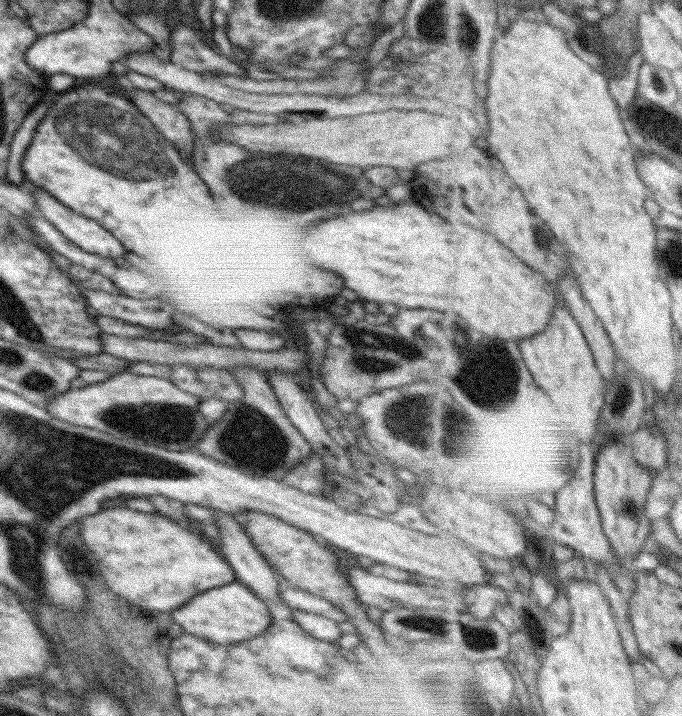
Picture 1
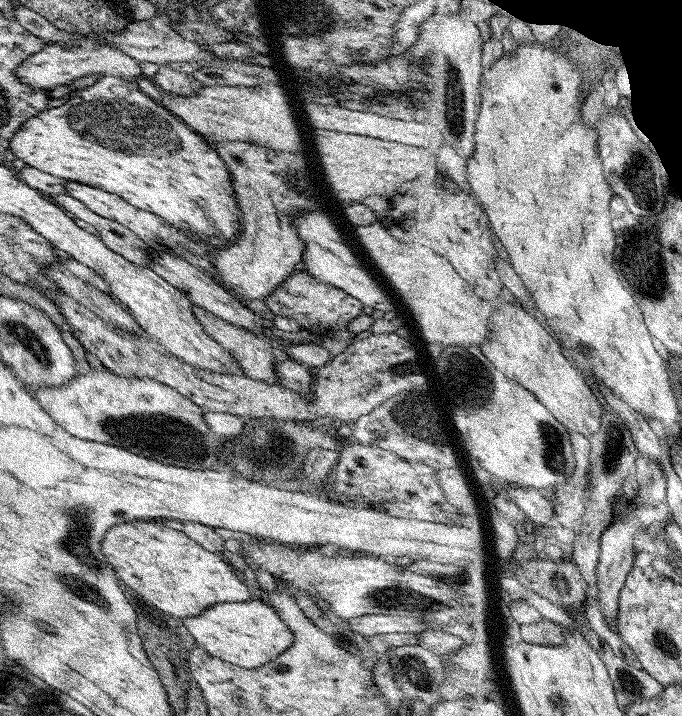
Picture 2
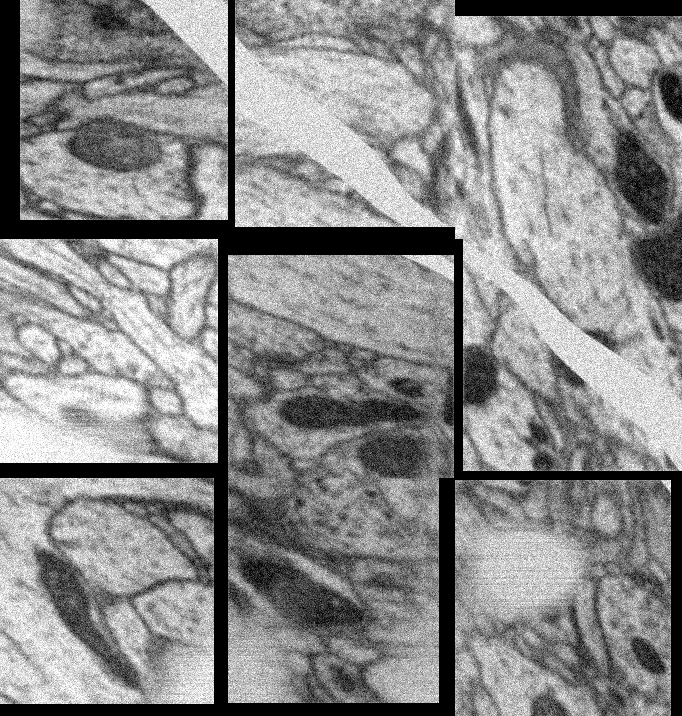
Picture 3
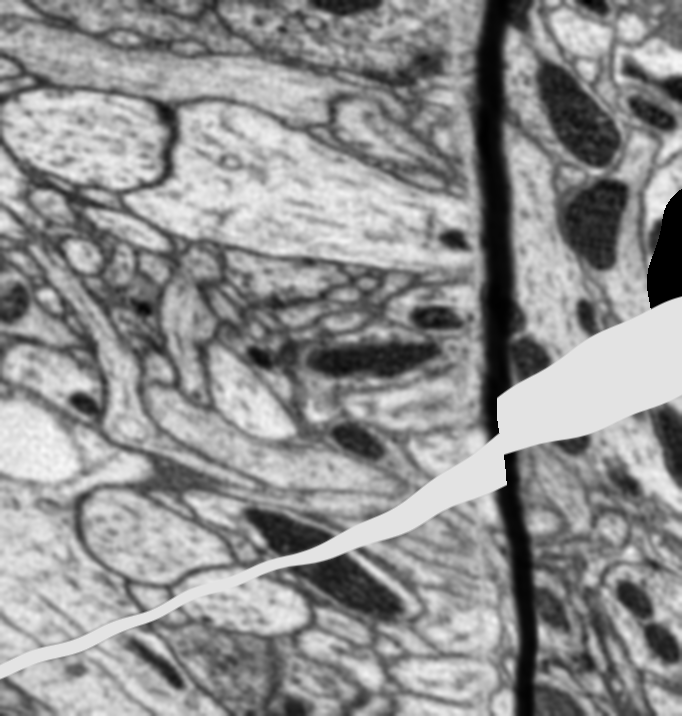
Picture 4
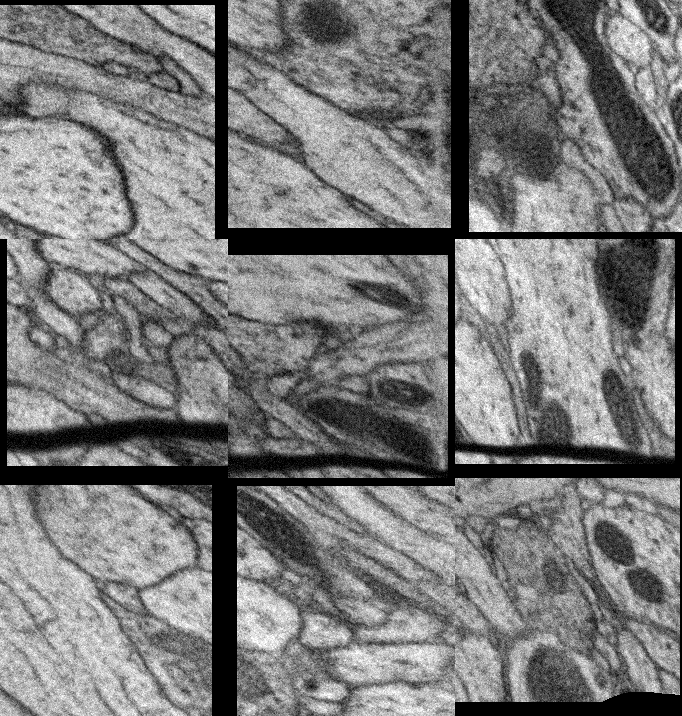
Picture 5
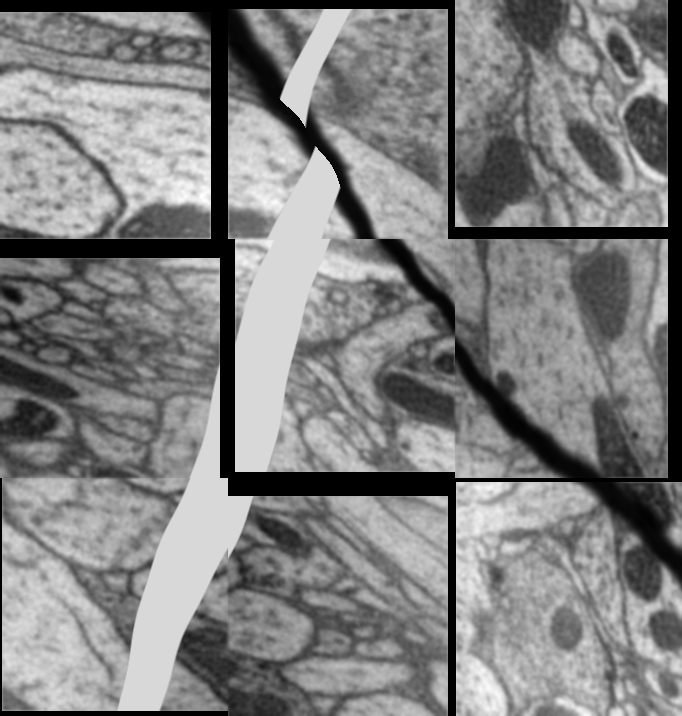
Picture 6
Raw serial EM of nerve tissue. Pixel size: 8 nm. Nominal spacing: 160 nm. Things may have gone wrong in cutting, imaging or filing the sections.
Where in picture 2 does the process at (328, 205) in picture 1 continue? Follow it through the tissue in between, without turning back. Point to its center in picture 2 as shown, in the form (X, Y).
(270, 184)

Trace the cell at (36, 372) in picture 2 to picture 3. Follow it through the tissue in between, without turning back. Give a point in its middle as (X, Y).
(43, 344)

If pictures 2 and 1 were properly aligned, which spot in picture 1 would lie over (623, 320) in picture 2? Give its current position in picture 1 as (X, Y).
(640, 306)

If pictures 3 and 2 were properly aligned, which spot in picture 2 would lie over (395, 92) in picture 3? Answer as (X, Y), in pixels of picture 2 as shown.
(352, 156)

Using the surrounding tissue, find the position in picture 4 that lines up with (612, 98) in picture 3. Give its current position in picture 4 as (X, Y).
(569, 65)

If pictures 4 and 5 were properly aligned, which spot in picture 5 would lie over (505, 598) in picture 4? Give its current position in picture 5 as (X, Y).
(470, 562)

